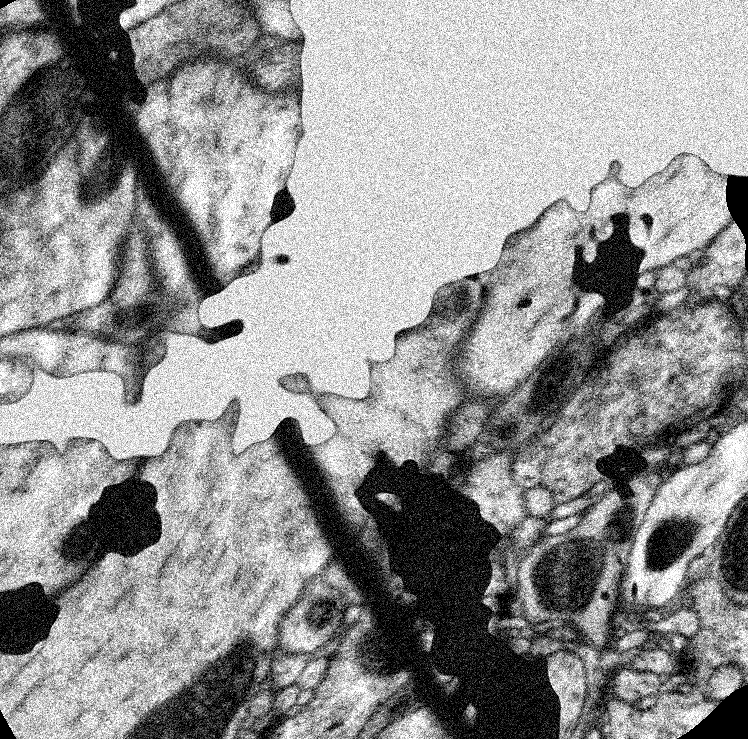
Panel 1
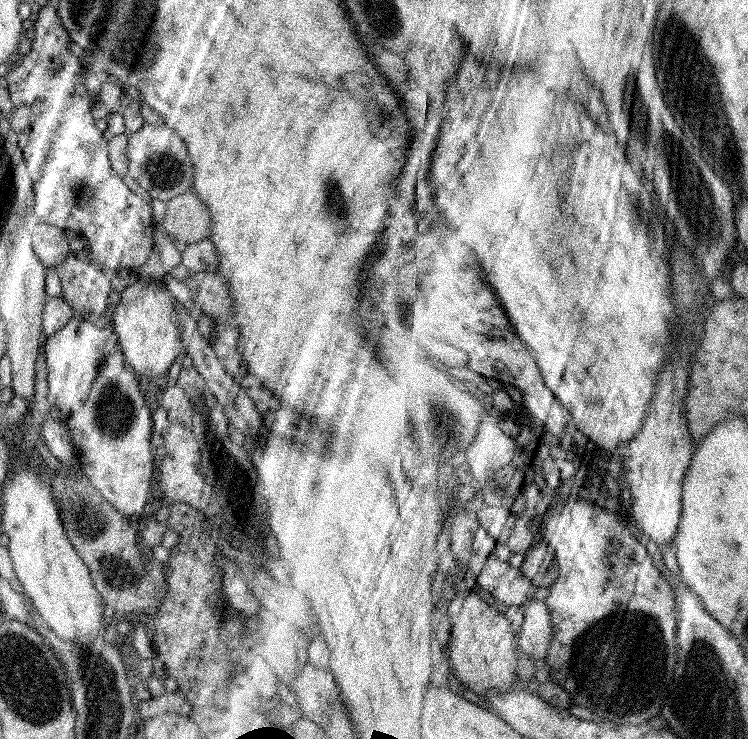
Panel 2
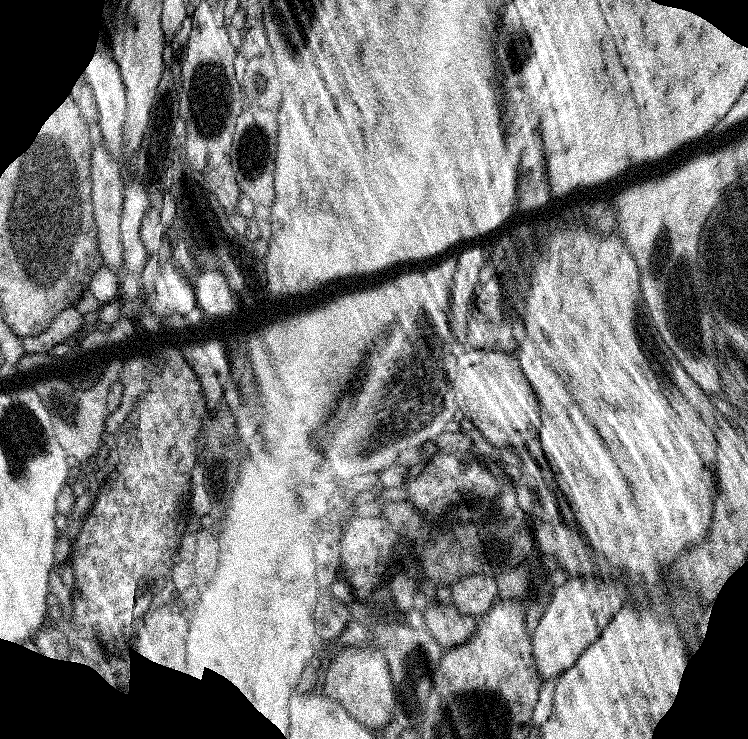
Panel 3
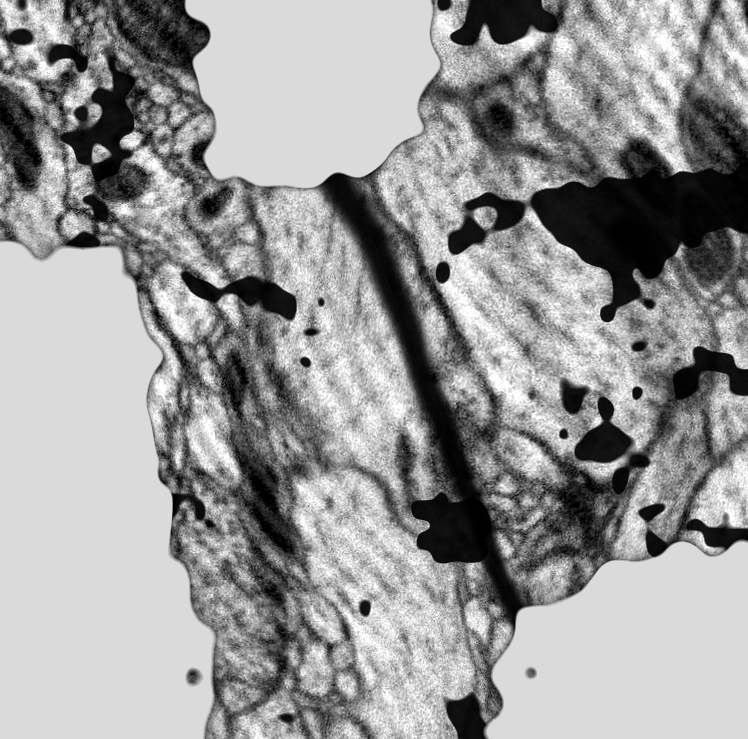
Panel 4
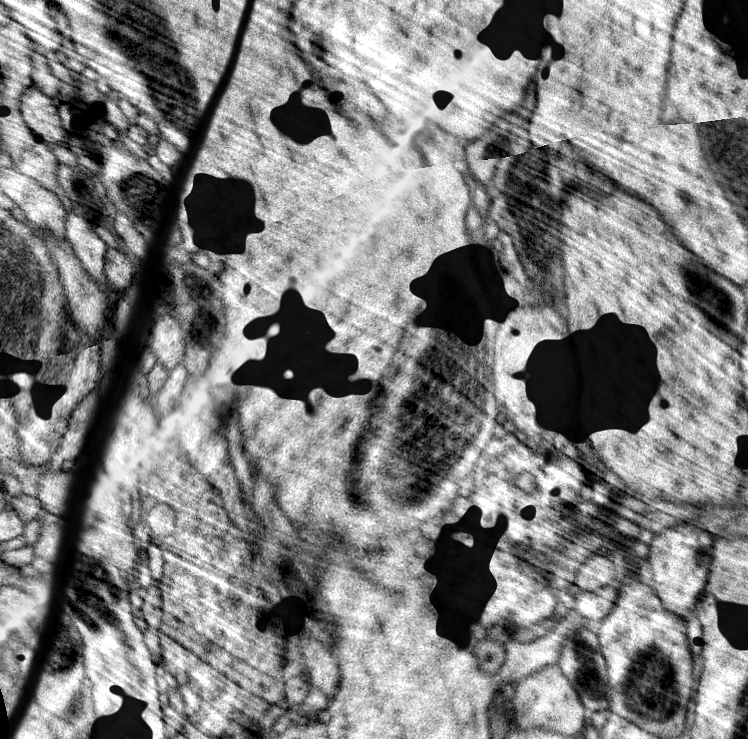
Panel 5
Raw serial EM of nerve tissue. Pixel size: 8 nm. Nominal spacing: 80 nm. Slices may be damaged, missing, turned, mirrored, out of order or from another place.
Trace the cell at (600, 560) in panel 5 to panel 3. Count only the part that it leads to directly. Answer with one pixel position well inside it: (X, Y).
(476, 599)

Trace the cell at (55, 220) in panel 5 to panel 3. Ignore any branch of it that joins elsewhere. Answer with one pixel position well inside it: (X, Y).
(104, 77)

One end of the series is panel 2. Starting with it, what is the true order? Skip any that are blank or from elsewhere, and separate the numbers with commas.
2, 4, 1, 3, 5

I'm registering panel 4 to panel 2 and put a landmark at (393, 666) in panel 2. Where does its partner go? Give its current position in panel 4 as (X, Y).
(424, 674)

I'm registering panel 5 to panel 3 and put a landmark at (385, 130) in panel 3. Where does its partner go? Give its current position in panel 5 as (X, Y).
(251, 147)

